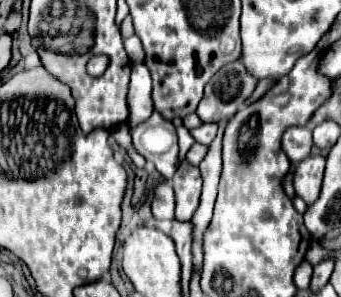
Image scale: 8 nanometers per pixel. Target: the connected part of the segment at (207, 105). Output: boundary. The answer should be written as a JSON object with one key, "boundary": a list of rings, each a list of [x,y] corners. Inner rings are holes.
{"boundary":[[[241,59],[223,65],[207,83],[205,97],[197,107],[197,115],[203,123],[231,119],[237,109],[253,95],[255,87],[257,81],[253,81]]]}

